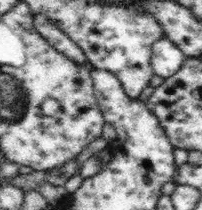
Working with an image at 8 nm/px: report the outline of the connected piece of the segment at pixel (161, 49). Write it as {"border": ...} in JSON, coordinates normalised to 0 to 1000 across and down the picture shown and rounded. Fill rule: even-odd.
{"border":[[[827,176],[757,210],[743,300],[777,362],[802,362],[812,376],[856,362],[896,324],[916,281],[906,243]]]}

